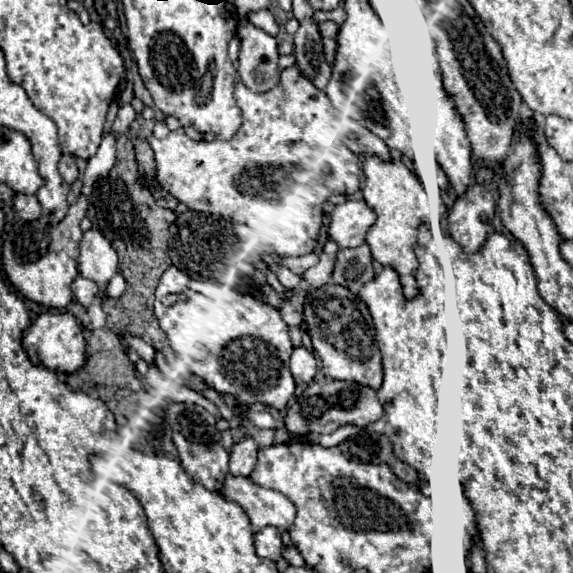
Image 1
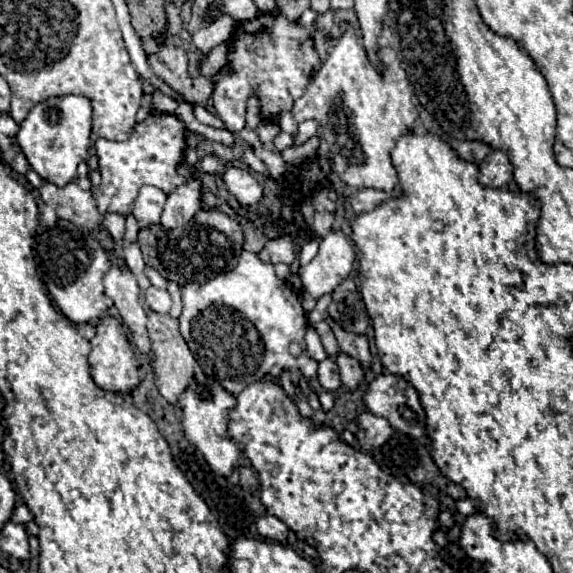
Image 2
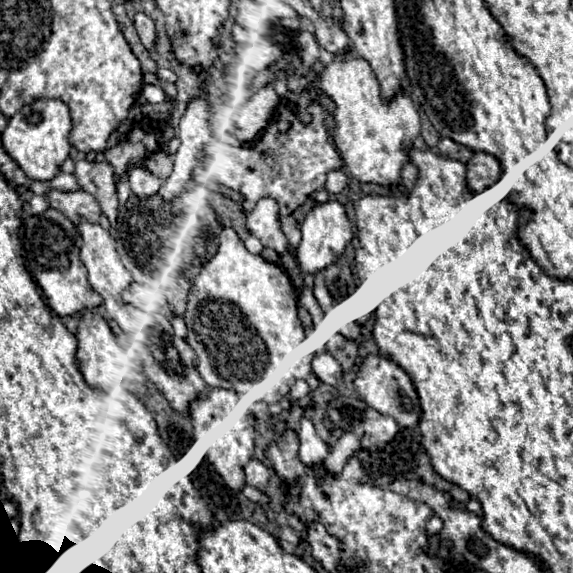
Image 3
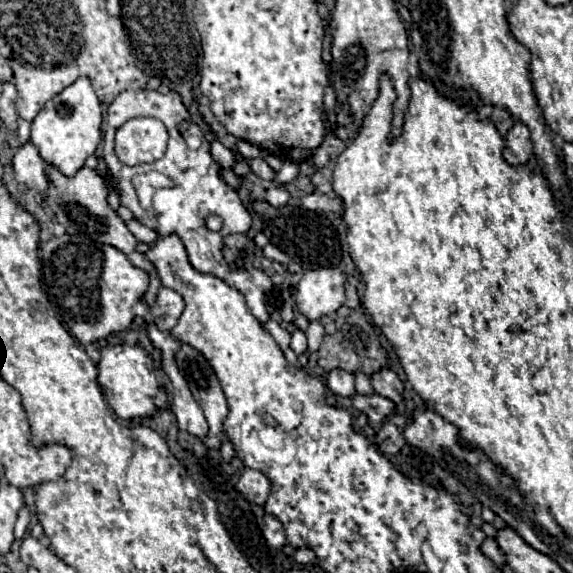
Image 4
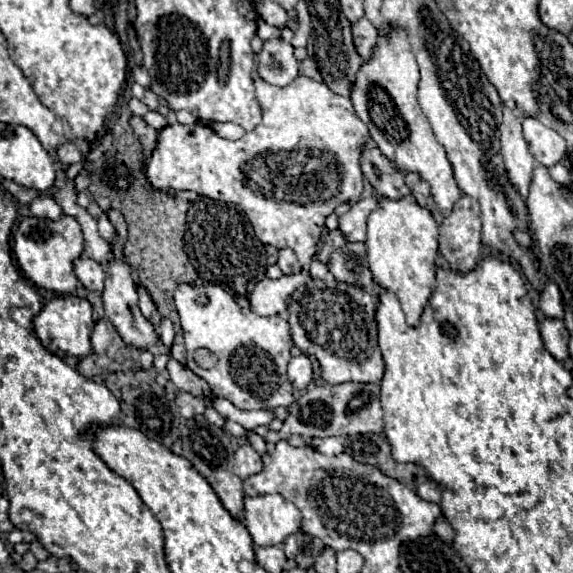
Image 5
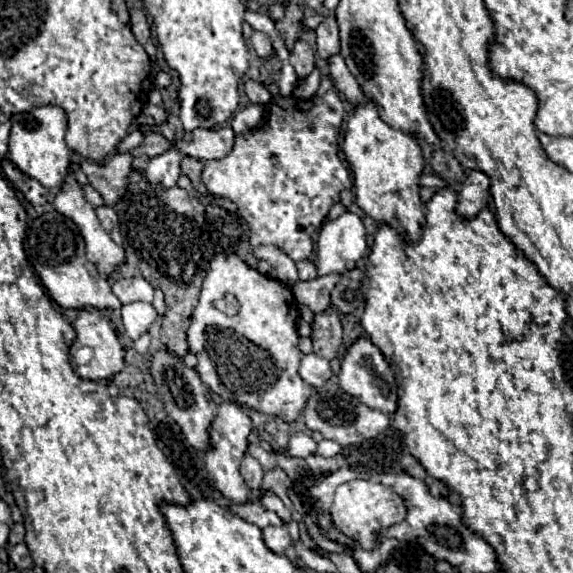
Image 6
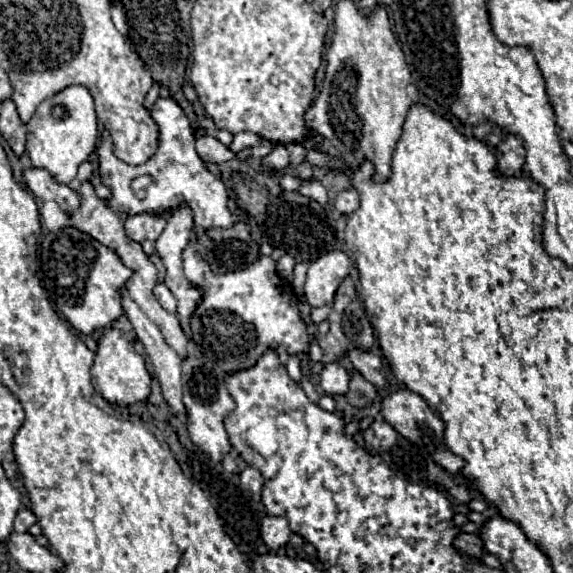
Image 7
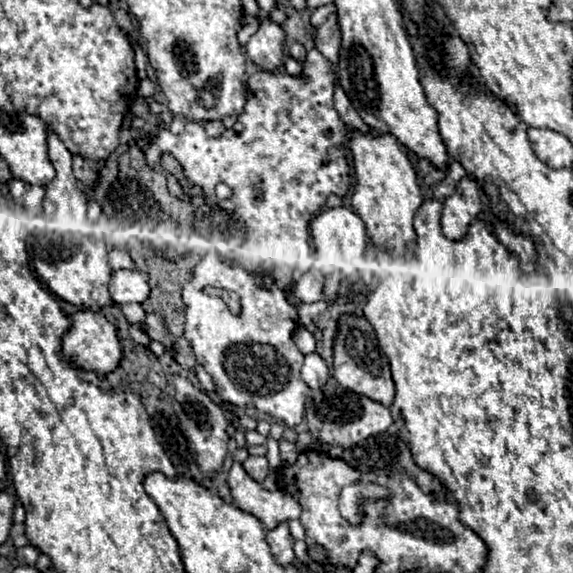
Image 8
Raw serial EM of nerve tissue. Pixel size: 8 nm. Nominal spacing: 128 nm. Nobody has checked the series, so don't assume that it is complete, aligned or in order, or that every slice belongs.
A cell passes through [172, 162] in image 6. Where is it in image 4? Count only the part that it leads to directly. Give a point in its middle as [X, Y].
[145, 235]

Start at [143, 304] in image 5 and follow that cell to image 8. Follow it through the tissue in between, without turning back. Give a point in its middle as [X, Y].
[118, 260]

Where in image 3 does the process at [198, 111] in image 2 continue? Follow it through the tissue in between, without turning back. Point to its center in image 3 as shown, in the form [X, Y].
[154, 94]

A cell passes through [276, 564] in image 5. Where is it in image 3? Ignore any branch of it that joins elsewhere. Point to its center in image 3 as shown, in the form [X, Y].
[288, 540]

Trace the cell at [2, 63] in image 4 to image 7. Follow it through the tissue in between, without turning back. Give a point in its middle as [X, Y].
[1, 89]

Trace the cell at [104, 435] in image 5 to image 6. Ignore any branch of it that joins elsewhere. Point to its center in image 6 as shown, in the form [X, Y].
[223, 554]

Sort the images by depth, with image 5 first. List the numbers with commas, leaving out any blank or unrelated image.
5, 1, 8, 6, 3, 2, 7, 4

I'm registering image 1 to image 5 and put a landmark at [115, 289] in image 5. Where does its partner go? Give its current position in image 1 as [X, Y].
[96, 296]

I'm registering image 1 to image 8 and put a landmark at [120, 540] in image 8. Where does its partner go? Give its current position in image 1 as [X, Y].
[96, 534]

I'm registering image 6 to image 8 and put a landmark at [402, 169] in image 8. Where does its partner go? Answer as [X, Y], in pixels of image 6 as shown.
[408, 170]

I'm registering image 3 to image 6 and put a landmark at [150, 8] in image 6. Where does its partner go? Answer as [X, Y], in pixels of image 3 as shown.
[142, 7]

